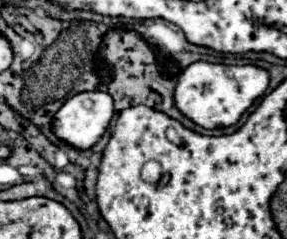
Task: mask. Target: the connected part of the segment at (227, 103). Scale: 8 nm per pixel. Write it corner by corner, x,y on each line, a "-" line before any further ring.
197,61
191,63
179,77
179,83
175,87
175,103
185,117
189,117
193,123
205,129
229,127
237,123
241,113
247,111
253,105
253,101
265,93
267,85
269,73
263,67

